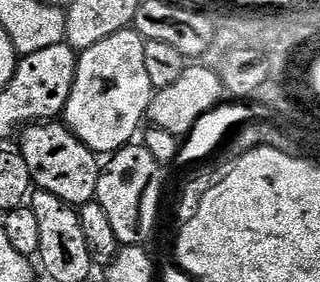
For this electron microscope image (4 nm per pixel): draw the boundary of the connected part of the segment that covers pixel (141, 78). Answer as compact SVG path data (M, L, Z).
M129 27L102 39L102 43L94 43L94 47L79 54L74 87L70 91L62 121L87 149L97 155L111 155L123 149L135 138L132 136L139 131L140 124L145 124L154 90L150 83L150 74L146 71L144 42L145 38L135 28Z

